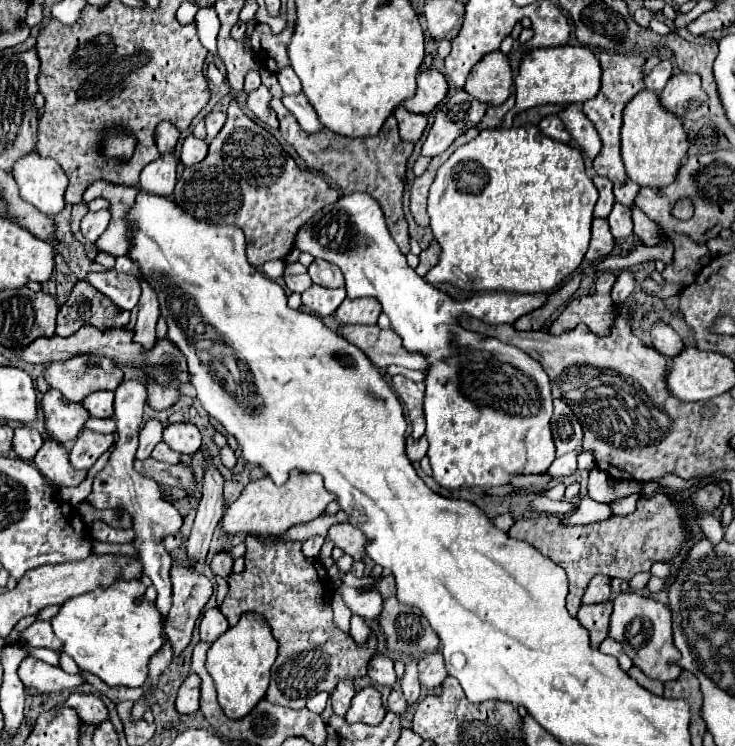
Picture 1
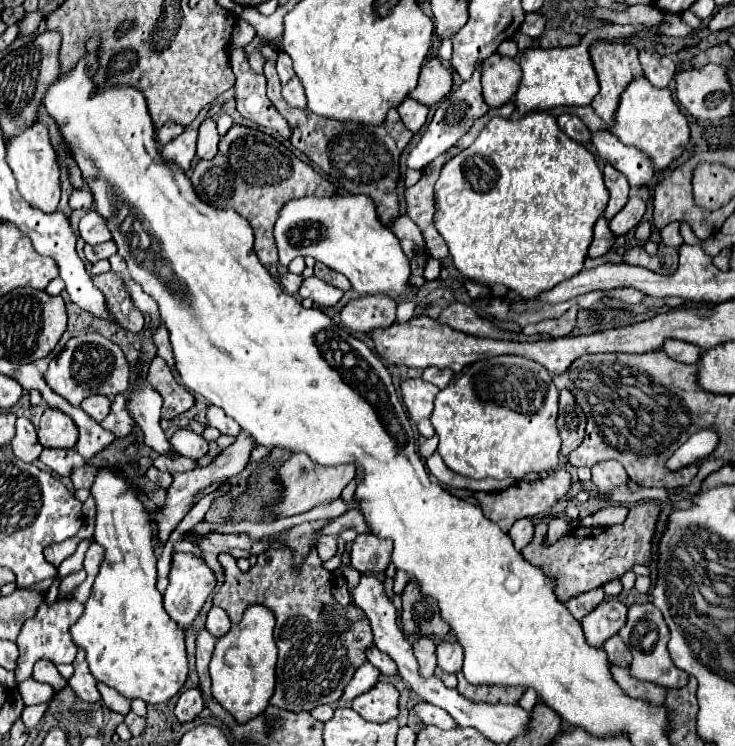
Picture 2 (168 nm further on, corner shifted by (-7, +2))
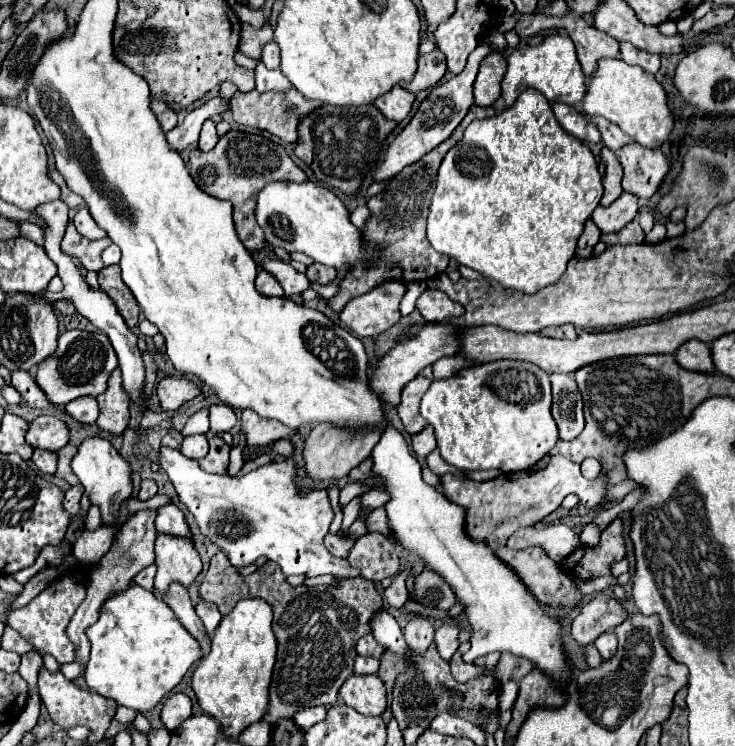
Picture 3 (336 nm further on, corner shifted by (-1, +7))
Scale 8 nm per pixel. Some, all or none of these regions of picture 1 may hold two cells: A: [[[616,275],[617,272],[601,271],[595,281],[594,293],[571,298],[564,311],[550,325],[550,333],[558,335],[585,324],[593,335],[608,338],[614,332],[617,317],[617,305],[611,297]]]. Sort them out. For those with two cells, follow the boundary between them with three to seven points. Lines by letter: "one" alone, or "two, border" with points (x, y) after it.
A: one

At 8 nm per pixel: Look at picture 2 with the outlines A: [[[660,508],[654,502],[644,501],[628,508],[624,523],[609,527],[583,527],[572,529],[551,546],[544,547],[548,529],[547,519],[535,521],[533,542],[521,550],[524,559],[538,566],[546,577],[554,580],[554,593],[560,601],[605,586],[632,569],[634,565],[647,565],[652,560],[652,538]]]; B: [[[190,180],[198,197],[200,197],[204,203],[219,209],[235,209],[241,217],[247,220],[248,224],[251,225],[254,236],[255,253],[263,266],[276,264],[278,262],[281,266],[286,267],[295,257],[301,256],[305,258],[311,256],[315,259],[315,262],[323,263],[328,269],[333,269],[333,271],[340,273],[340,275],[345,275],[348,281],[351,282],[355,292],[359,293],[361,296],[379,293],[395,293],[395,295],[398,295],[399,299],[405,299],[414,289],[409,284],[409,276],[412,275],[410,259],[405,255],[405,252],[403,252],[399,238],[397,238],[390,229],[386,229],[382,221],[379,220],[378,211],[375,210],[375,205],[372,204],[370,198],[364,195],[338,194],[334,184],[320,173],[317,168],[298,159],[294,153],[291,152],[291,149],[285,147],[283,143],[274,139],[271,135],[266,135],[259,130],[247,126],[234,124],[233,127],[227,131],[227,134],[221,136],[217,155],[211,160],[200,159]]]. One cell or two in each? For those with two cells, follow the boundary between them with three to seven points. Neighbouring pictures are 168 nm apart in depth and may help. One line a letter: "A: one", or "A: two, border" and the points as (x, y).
A: one
B: two, border (336, 193), (328, 196), (295, 197), (280, 207), (271, 226), (278, 261)

